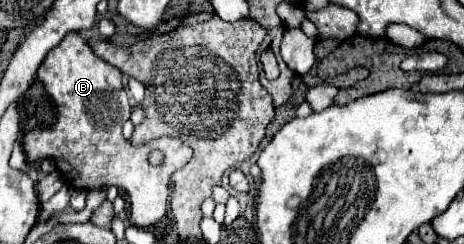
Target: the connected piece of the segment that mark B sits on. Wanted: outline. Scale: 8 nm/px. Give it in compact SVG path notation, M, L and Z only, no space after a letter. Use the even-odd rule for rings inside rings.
M68 34L56 48L48 52L38 68L40 82L58 106L58 120L50 130L32 130L22 138L22 146L30 162L52 156L56 158L58 170L68 178L68 166L72 166L78 176L72 180L76 188L94 190L116 186L130 194L130 220L138 228L148 228L160 222L168 208L170 196L170 174L174 164L168 160L164 166L152 166L146 154L154 150L166 152L170 146L188 148L184 142L150 142L148 146L134 148L122 136L122 124L128 120L130 100L124 92L122 74L118 68L100 60L88 42L80 34ZM114 112L114 114L112 114Z

